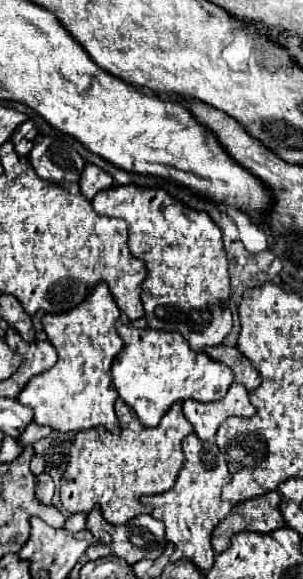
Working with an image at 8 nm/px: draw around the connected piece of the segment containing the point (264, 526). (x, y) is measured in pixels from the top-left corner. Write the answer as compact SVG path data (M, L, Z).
M278 491L264 493L262 497L254 497L250 501L242 501L232 507L230 515L220 521L220 525L212 533L214 553L222 553L230 545L230 537L240 531L256 531L270 533L284 527L284 517L278 509L282 495Z

